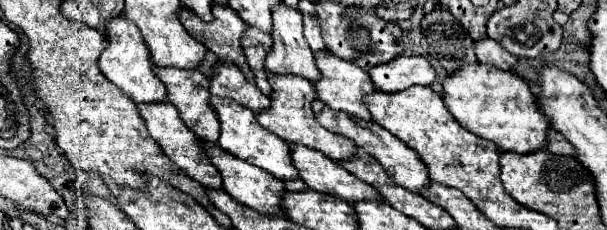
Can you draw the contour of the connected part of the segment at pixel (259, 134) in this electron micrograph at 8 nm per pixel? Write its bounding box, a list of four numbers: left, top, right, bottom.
[212,97,298,181]

